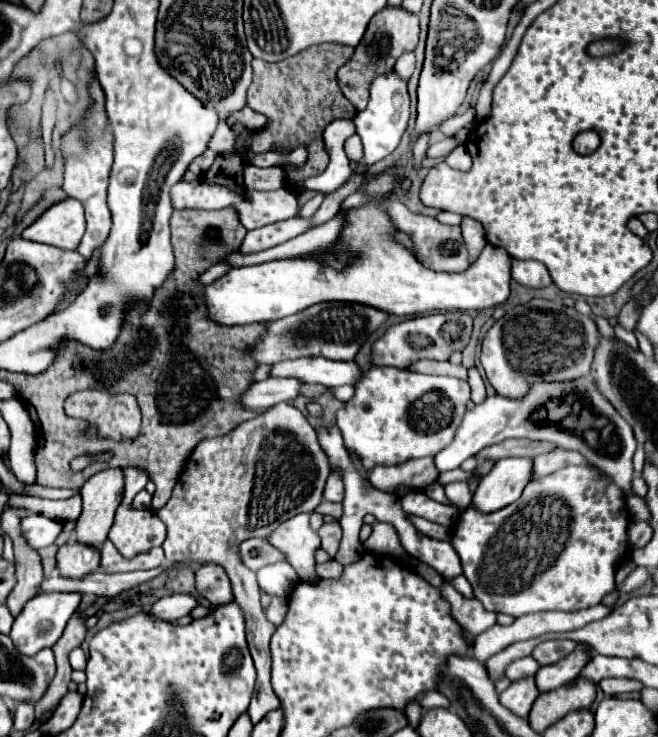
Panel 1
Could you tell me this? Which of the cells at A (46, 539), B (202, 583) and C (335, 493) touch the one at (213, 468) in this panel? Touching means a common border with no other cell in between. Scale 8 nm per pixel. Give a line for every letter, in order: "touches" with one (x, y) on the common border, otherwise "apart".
A: apart
B: touches (226, 574)
C: touches (325, 484)

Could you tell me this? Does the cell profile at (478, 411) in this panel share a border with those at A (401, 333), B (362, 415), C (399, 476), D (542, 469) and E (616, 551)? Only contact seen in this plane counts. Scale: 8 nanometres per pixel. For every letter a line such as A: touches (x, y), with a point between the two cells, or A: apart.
A: apart
B: touches (453, 434)
C: touches (434, 465)
D: touches (573, 450)
E: touches (607, 474)

